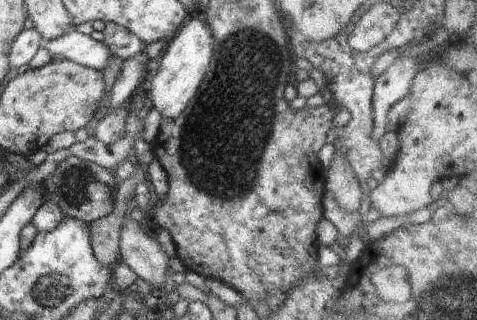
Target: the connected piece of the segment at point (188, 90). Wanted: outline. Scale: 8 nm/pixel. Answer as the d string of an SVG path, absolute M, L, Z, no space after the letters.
M196 10L190 14L188 24L180 28L174 38L168 42L158 73L153 76L152 89L148 93L153 108L158 110L162 118L176 119L182 114L186 104L192 100L192 96L196 94L200 82L204 80L208 72L213 54L213 40L202 14Z

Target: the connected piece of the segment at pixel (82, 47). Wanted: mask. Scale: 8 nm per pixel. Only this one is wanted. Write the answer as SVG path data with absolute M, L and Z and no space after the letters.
M76 28L68 30L59 38L44 40L42 48L46 48L52 57L57 56L102 72L114 57L103 42L92 39L90 35L81 34Z

